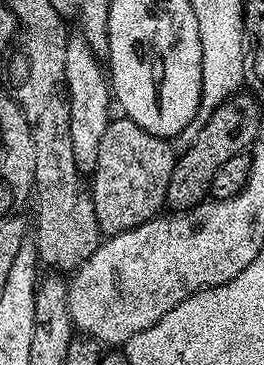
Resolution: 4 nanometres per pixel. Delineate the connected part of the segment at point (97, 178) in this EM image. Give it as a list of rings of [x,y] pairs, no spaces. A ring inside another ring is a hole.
[[[123,115],[109,120],[102,144],[98,147],[98,163],[90,174],[90,192],[94,215],[105,238],[116,237],[142,223],[151,221],[165,208],[166,187],[176,166],[177,153],[158,135],[150,135],[138,123]]]

